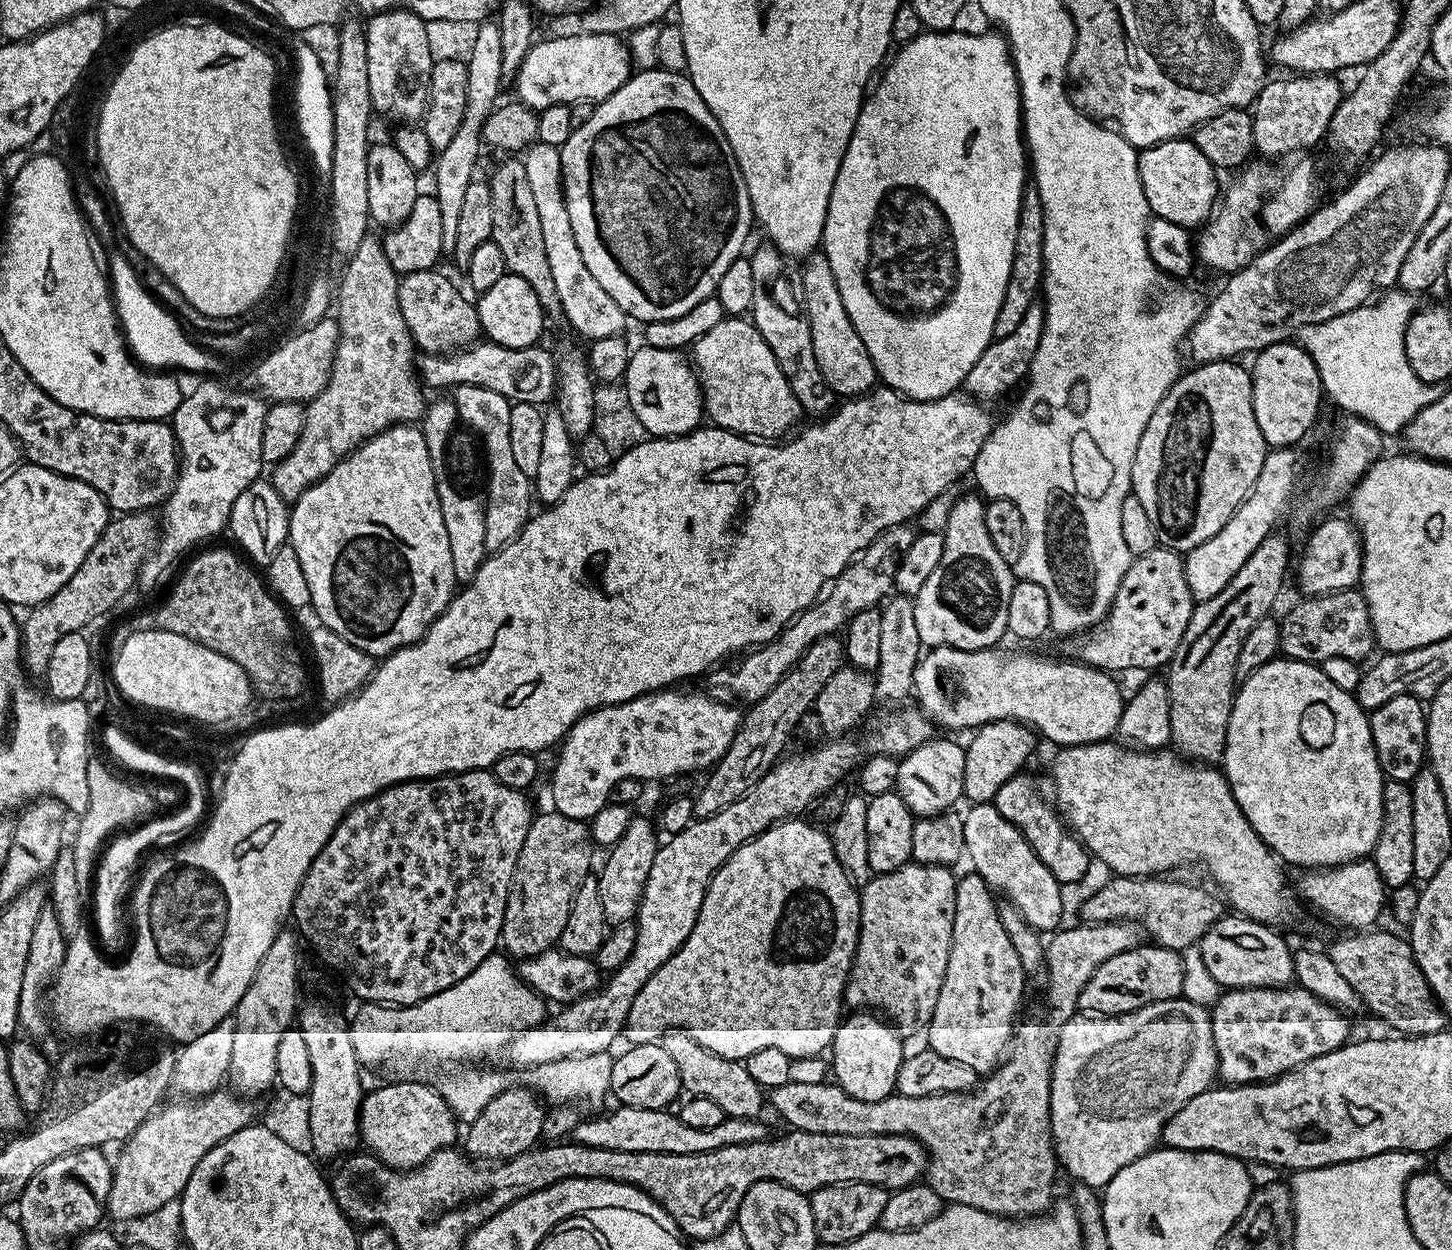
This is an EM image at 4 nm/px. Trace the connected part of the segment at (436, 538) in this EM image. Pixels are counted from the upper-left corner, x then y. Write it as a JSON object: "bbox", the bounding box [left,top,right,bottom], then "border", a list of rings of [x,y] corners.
{"bbox":[288,424,458,658],"border":[[[396,424],[378,433],[342,462],[338,462],[338,466],[334,466],[334,470],[330,470],[326,478],[305,490],[291,505],[288,514],[288,543],[294,554],[298,554],[298,562],[302,562],[302,571],[306,574],[306,583],[310,586],[312,595],[310,608],[311,611],[316,611],[316,616],[320,619],[317,621],[334,634],[346,638],[346,642],[358,646],[358,650],[369,652],[374,658],[383,658],[408,644],[417,644],[428,627],[448,609],[458,588],[454,562],[450,558],[450,537],[446,534],[446,522],[442,522],[442,506],[436,489],[436,472],[430,462],[430,450],[426,446],[423,431],[412,424]]]}

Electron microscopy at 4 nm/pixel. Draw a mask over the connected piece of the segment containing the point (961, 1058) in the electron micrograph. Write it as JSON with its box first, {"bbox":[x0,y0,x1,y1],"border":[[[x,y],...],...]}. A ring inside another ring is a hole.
{"bbox":[926,874,1026,1074],"border":[[[967,874],[960,876],[956,881],[956,893],[954,894],[954,934],[950,938],[950,962],[946,962],[946,978],[942,982],[942,990],[938,994],[938,1002],[934,1005],[934,1018],[930,1018],[926,1029],[927,1047],[934,1050],[934,1054],[942,1054],[942,1058],[951,1058],[953,1062],[962,1062],[965,1066],[970,1066],[978,1074],[991,1074],[1000,1067],[1010,1045],[1012,1037],[1018,1027],[1016,1015],[1020,1012],[1020,1003],[1024,1000],[1024,983],[1026,977],[1022,970],[1022,962],[1018,962],[1018,954],[1014,946],[1010,946],[1010,938],[1006,935],[1006,930],[1000,921],[1000,909],[997,897],[994,895],[988,883],[981,876]]]}

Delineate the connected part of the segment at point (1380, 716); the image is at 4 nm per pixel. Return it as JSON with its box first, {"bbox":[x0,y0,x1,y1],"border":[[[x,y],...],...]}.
{"bbox":[1368,694,1428,784],"border":[[[1400,694],[1372,710],[1368,721],[1370,734],[1374,738],[1374,750],[1378,754],[1378,762],[1385,777],[1403,784],[1415,780],[1420,769],[1426,764],[1428,718],[1425,701],[1410,694]]]}

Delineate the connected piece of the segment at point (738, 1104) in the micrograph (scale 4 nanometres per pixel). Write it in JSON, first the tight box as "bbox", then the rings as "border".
{"bbox":[658,1028,766,1120],"border":[[[673,1028],[671,1032],[665,1032],[658,1043],[664,1047],[666,1054],[670,1054],[670,1058],[674,1058],[678,1066],[681,1089],[688,1096],[710,1098],[710,1102],[722,1106],[725,1117],[755,1120],[761,1115],[760,1111],[766,1108],[765,1089],[760,1088],[754,1078],[750,1078],[747,1063],[722,1058],[706,1050],[683,1028]]]}

